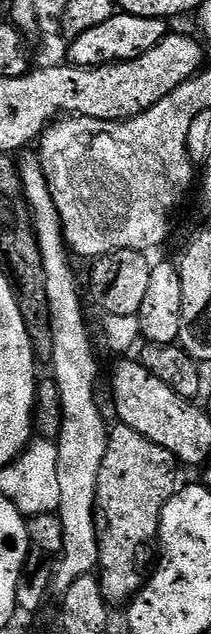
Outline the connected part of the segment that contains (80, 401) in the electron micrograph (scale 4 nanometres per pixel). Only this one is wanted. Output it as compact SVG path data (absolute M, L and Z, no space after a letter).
M31 151L18 154L17 164L19 178L23 184L23 197L27 201L27 210L31 212L31 222L35 228L37 247L41 251L41 263L45 267L45 295L47 296L47 310L53 331L53 351L49 362L50 372L55 378L57 387L61 391L61 431L57 438L57 480L61 491L61 503L57 514L60 517L64 547L57 554L54 562L55 580L53 589L62 595L69 591L69 587L81 575L95 573L99 567L99 544L95 531L95 495L97 489L97 475L101 471L101 459L105 459L107 434L109 424L99 410L99 397L95 394L95 379L99 369L95 363L95 349L91 346L91 333L87 330L87 317L83 314L83 301L79 298L79 285L75 282L75 273L71 267L72 254L67 248L67 241L63 238L61 219L57 215L57 207L53 203L53 195L49 191L49 183L45 179L45 171L41 167L38 156Z

